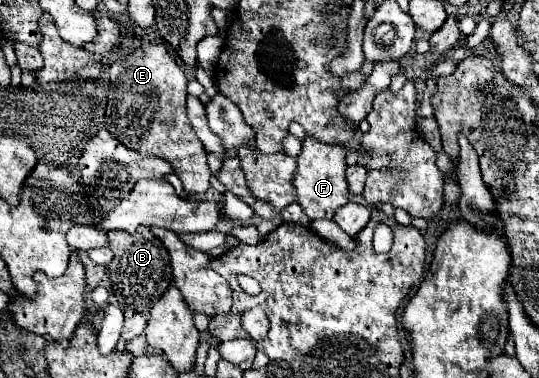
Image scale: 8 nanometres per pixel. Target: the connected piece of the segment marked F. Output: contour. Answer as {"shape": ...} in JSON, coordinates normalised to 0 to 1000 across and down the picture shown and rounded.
{"shape":[[[568,362],[560,378],[560,405],[553,415],[553,447],[549,463],[542,468],[542,489],[549,500],[553,542],[564,553],[564,563],[583,585],[583,579],[616,579],[620,563],[646,537],[649,505],[642,489],[642,394],[635,384],[601,384],[590,378],[586,368]]]}

